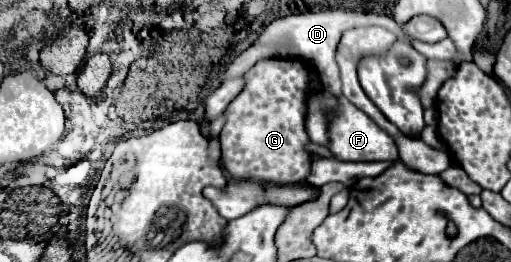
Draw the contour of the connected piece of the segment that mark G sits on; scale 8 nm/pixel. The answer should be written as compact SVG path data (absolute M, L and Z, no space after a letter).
M262 60L246 74L244 90L226 108L226 124L220 132L222 164L234 180L264 180L268 184L298 184L308 178L312 156L306 152L308 134L304 130L306 98L310 90L310 68L302 60Z

